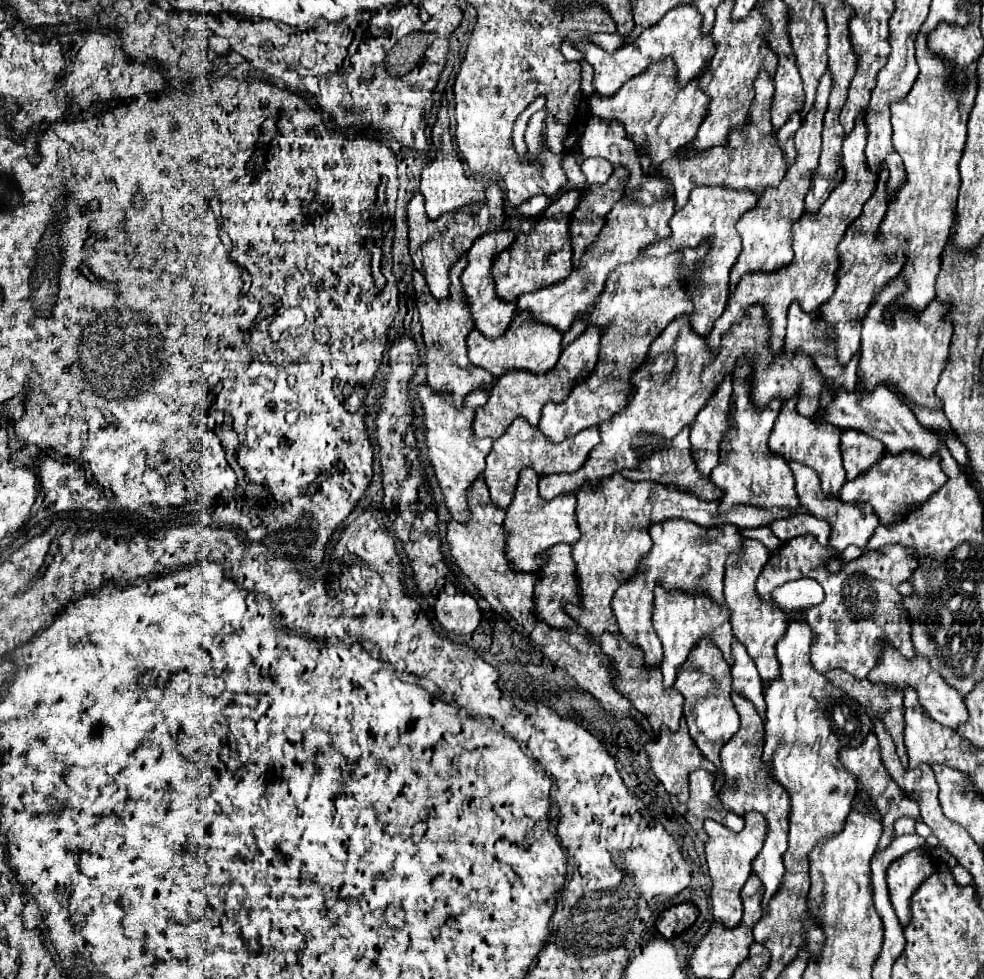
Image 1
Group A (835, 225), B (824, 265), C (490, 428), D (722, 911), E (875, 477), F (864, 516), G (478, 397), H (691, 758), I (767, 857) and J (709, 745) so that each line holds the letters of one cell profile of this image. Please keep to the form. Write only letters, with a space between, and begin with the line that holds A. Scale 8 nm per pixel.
A B
C
D
E
F
G
H
I
J

